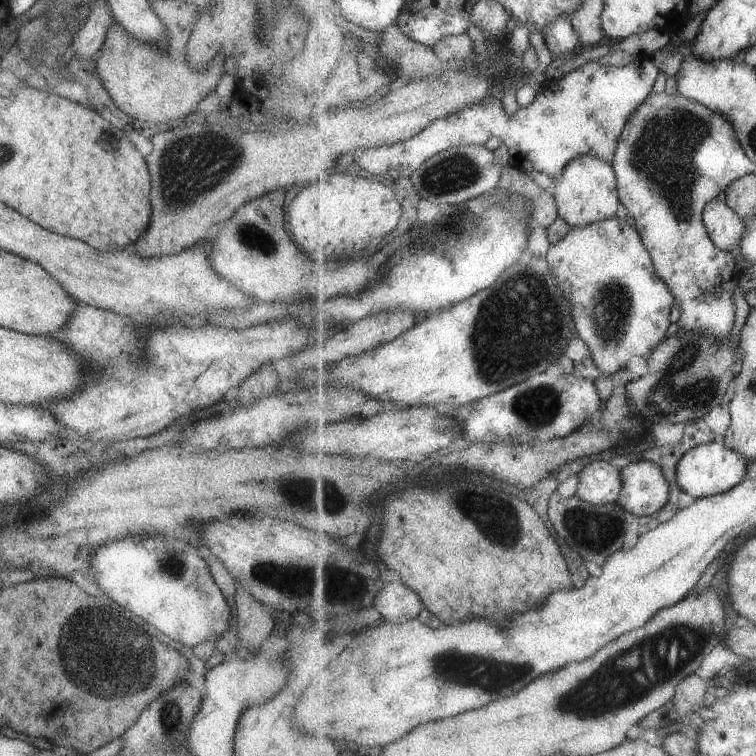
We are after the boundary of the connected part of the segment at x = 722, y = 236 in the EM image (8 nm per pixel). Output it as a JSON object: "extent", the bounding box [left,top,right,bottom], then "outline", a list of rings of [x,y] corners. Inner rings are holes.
{"extent":[704,199,748,252],"outline":[[[714,199],[706,206],[704,218],[714,244],[722,250],[736,252],[748,228],[744,217],[727,200]]]}

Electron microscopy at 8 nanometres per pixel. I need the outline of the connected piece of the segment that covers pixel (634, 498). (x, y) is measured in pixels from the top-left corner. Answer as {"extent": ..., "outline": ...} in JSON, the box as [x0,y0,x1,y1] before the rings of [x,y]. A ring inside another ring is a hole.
{"extent":[618,460,672,516],"outline":[[[640,460],[622,469],[624,488],[618,504],[628,512],[652,516],[671,498],[672,483],[664,468],[653,460]]]}

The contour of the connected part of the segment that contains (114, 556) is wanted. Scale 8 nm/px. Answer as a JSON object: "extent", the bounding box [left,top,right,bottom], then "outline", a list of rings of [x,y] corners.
{"extent":[88,534,230,646],"outline":[[[138,534],[98,546],[88,564],[94,570],[98,586],[114,602],[186,646],[198,646],[206,640],[218,641],[229,630],[230,604],[197,546],[168,536]]]}

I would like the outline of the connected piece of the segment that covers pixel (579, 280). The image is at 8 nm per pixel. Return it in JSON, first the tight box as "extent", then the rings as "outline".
{"extent":[548,215,676,374],"outline":[[[616,215],[614,218],[604,220],[604,222],[592,224],[588,228],[573,227],[564,239],[552,247],[548,260],[550,260],[550,266],[552,266],[554,274],[556,274],[556,278],[560,281],[560,288],[564,290],[564,294],[567,294],[568,298],[572,301],[574,318],[577,320],[576,330],[578,330],[579,337],[588,345],[594,360],[596,360],[596,364],[598,364],[598,368],[604,374],[616,374],[620,370],[624,370],[634,356],[648,356],[648,354],[653,353],[661,344],[667,341],[666,333],[668,332],[668,328],[672,326],[670,316],[674,312],[676,296],[670,285],[659,275],[652,253],[648,250],[643,236],[631,218],[619,218]]]}

